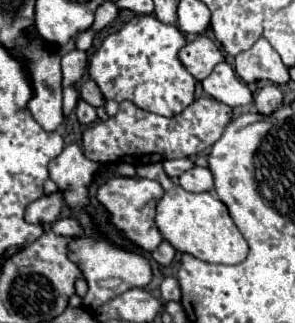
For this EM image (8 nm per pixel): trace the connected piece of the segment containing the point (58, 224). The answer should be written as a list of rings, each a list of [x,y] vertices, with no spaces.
[[[65,217],[65,219],[59,219],[59,221],[55,221],[53,225],[53,231],[57,233],[57,235],[63,235],[63,237],[73,237],[73,235],[77,235],[77,233],[81,233],[79,229],[79,223],[75,221],[75,219],[71,219],[71,217]]]

